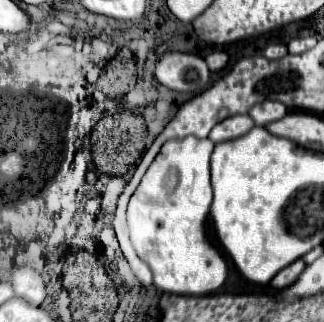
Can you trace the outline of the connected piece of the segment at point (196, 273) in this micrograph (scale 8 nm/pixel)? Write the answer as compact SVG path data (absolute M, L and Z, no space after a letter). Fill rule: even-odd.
M186 136L182 140L168 140L130 198L128 204L130 240L134 244L136 254L150 266L154 274L154 286L160 292L182 294L182 296L206 296L218 290L228 276L228 266L222 254L214 248L214 244L206 234L206 220L212 204L212 188L210 188L212 150L214 150L214 142L210 142L208 138Z

